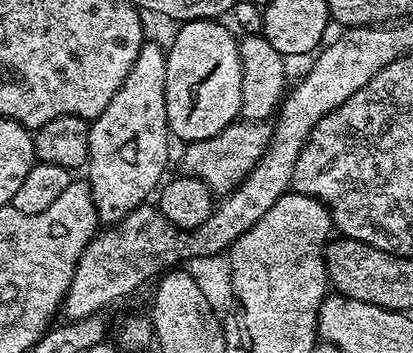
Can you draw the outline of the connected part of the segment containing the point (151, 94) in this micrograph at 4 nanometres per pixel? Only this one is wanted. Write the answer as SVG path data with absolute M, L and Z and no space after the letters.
M146 42L138 50L138 58L134 58L134 66L130 66L130 74L126 74L126 82L118 86L118 94L110 98L110 106L102 110L96 120L91 121L88 137L90 150L86 165L86 183L92 191L92 201L100 224L111 226L118 223L130 210L145 203L148 195L155 193L165 179L164 167L170 164L167 154L169 138L168 119L166 118L166 48L160 44Z

